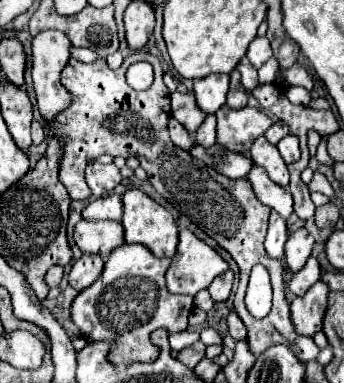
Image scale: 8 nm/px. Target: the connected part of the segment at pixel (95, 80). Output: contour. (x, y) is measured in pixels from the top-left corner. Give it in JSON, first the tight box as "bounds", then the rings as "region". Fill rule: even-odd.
{"bounds":[48,50,320,362],"region":[[[140,50],[128,58],[124,58],[118,70],[110,70],[104,58],[98,58],[92,64],[78,62],[74,58],[62,70],[60,82],[72,94],[70,108],[56,114],[56,120],[48,124],[48,138],[58,138],[62,142],[62,160],[60,160],[60,182],[66,186],[72,200],[84,200],[90,196],[90,188],[84,180],[84,168],[88,158],[98,158],[102,154],[112,156],[136,156],[140,166],[148,172],[148,180],[154,190],[168,200],[180,214],[188,216],[202,232],[206,232],[220,248],[230,252],[234,262],[240,268],[240,284],[234,296],[234,310],[242,318],[248,330],[248,344],[252,354],[260,356],[266,348],[274,344],[288,344],[290,350],[300,358],[300,362],[316,360],[320,348],[314,344],[312,338],[304,338],[296,334],[286,300],[286,284],[284,284],[284,268],[282,262],[276,258],[268,258],[264,250],[264,236],[268,228],[270,208],[264,206],[252,192],[252,186],[246,178],[234,180],[232,188],[232,202],[238,206],[238,212],[230,216],[230,180],[220,172],[204,166],[204,162],[190,156],[190,152],[180,150],[172,144],[168,136],[168,118],[170,118],[170,92],[162,80],[164,70],[160,60]],[[134,62],[150,62],[154,66],[154,82],[148,90],[136,92],[126,84],[126,70]],[[254,264],[266,266],[272,288],[274,288],[274,304],[266,318],[256,320],[244,306],[244,292],[250,278],[250,270]]]}

